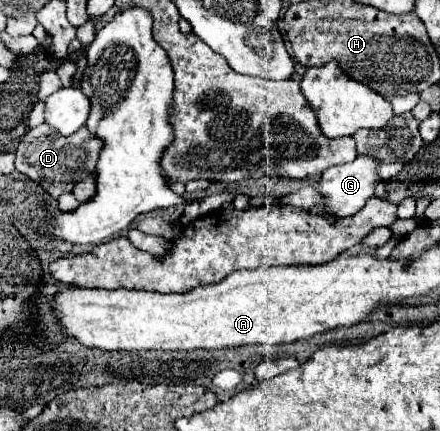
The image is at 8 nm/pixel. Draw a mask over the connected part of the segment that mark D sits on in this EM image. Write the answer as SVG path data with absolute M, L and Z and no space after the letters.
M38 125L30 129L16 149L16 171L28 175L32 181L40 183L52 197L60 197L62 193L72 193L74 185L84 181L88 173L96 179L96 163L102 151L102 141L92 135L86 125L80 127L76 133L64 137L50 125Z

